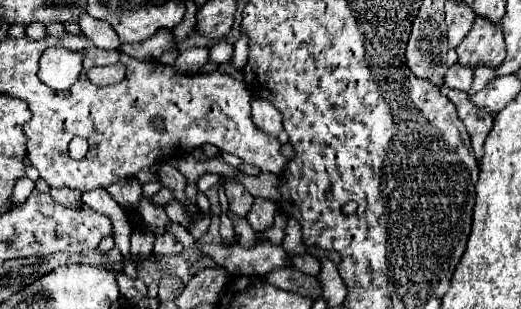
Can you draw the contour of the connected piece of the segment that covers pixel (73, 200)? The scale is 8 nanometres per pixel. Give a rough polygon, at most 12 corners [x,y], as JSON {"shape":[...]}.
{"shape":[[51,190],[51,198],[63,206],[79,210],[81,192],[77,190]]}

